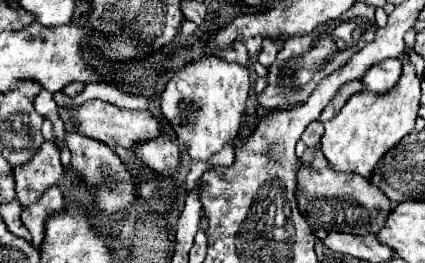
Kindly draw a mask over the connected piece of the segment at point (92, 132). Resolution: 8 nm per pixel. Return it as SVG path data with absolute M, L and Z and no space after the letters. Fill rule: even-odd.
M89 100L77 108L71 108L71 110L61 110L61 118L65 122L65 126L71 126L71 124L79 124L79 134L85 134L87 138L93 138L93 140L99 140L111 148L115 146L123 146L123 148L133 148L135 144L141 144L141 142L147 142L147 140L153 140L157 136L163 134L163 128L159 124L159 120L155 116L151 116L151 112L137 112L137 110L123 110L123 108L117 108L115 104L109 104L109 102L103 102L103 100Z

